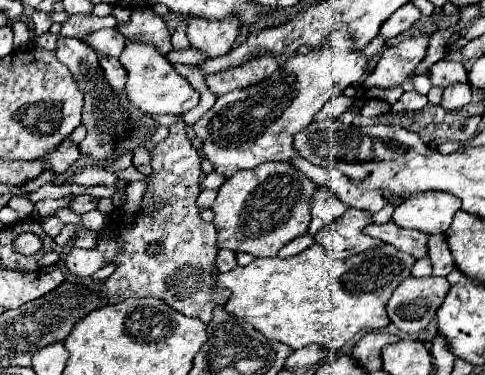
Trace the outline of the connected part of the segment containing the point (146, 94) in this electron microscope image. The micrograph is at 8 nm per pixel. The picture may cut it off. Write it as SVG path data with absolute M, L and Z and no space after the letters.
M127 39L127 45L119 61L127 69L127 75L129 75L125 93L129 97L129 103L135 109L151 114L185 115L189 109L197 107L199 91L195 91L185 77L177 75L173 65L165 59L165 55L153 43Z

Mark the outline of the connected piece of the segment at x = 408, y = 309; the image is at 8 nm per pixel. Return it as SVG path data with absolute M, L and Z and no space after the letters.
M409 277L391 295L387 315L391 323L405 333L423 331L435 317L447 291L449 283L445 277Z

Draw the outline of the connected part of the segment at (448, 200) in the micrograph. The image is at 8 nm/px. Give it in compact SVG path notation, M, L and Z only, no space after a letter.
M441 191L413 193L395 209L393 223L405 229L417 229L429 235L445 233L453 215L461 209L459 199Z

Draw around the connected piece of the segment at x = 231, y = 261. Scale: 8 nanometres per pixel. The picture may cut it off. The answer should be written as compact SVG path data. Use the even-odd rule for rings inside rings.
M221 249L221 251L217 253L217 269L219 269L221 273L227 273L227 271L231 271L231 269L235 269L235 267L237 267L235 253L233 253L233 251L227 251L227 249Z

